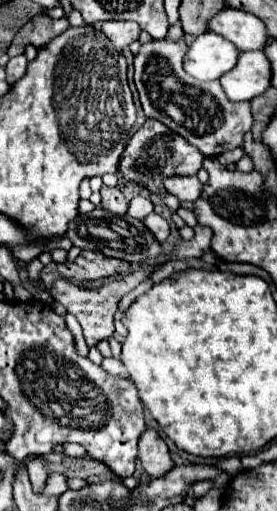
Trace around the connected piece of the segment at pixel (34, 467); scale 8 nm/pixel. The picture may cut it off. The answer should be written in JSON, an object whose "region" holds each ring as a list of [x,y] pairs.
{"region":[[[37,456],[35,460],[27,462],[27,468],[29,468],[29,480],[31,480],[31,486],[33,486],[33,492],[39,494],[41,486],[45,484],[47,480],[47,474],[49,474],[49,466],[41,462],[41,458]]]}

